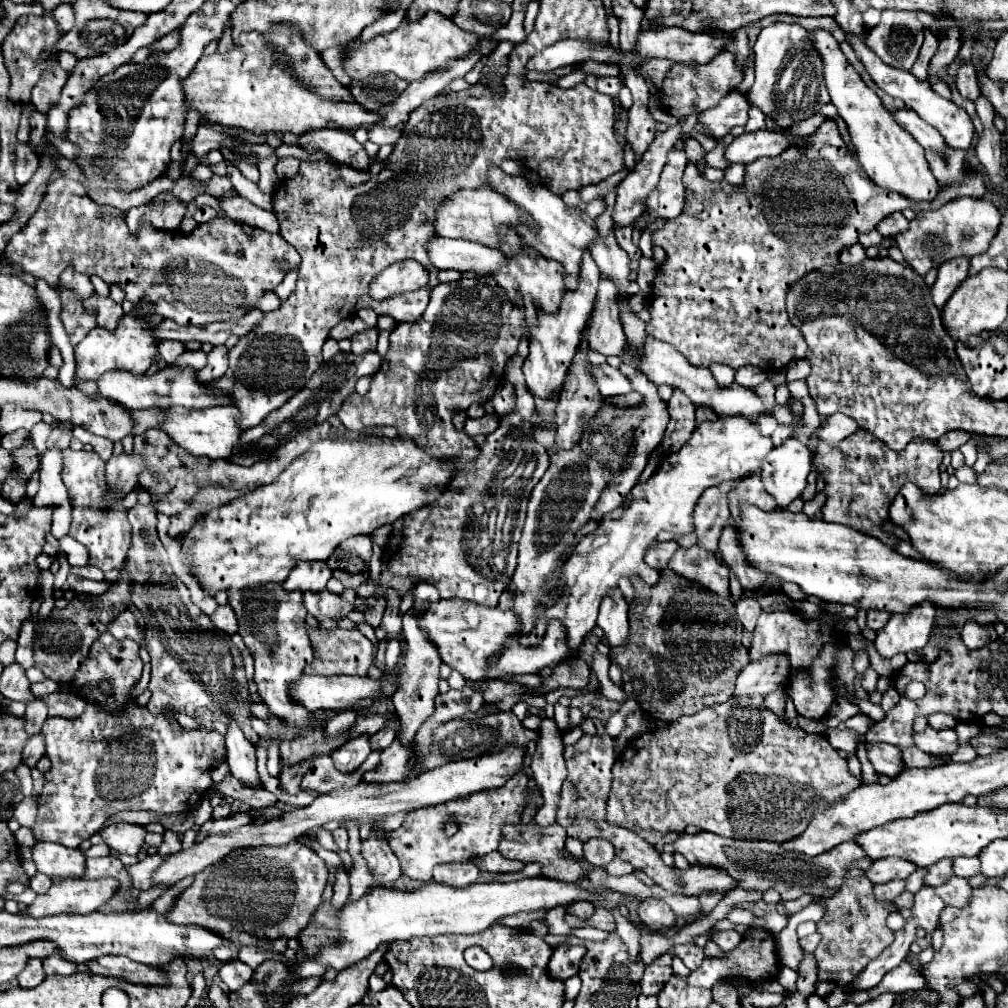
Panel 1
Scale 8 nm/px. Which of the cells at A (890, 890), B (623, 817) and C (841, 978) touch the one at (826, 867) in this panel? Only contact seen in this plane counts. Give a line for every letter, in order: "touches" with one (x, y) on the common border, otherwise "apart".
A: apart
B: touches (740, 838)
C: touches (845, 876)

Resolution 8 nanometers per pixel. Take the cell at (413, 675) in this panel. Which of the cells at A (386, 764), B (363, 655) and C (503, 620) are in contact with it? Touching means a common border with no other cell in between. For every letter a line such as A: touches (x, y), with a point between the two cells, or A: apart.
A: touches (402, 743)
B: apart
C: touches (428, 638)

